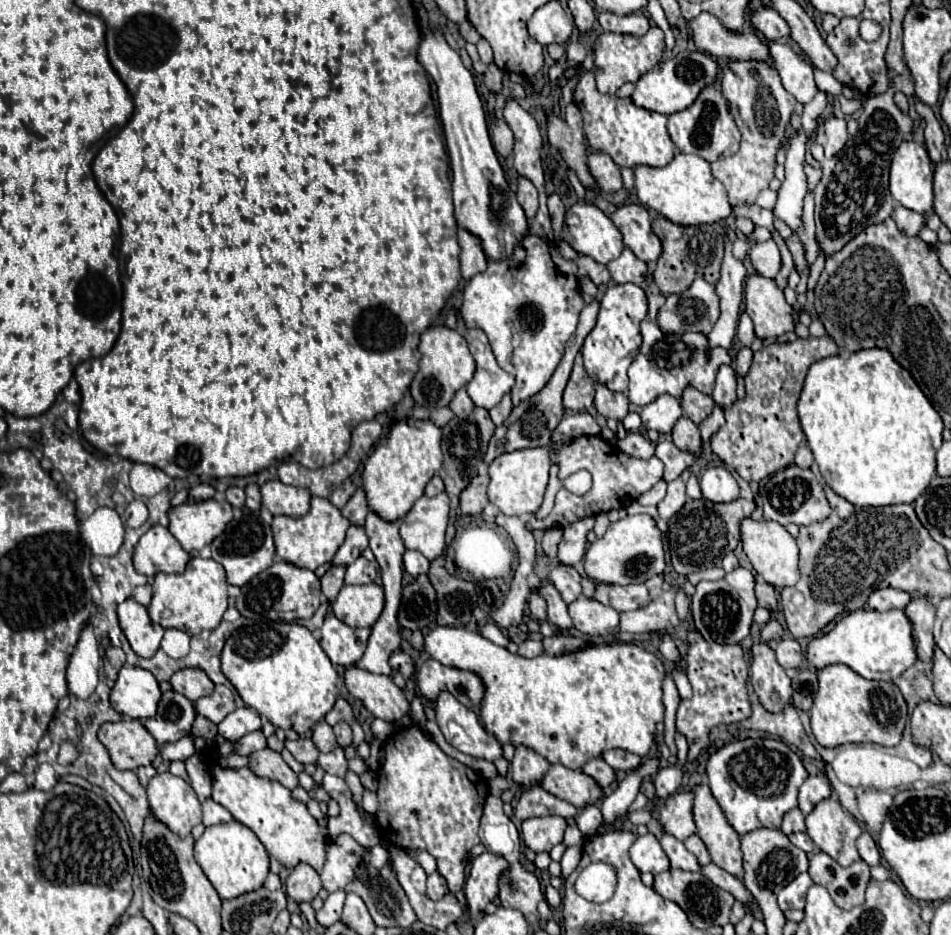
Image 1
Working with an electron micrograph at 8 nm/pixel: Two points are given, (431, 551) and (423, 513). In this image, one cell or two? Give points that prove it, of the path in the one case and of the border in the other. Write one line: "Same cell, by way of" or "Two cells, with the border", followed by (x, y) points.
Same cell, by way of (434, 531)

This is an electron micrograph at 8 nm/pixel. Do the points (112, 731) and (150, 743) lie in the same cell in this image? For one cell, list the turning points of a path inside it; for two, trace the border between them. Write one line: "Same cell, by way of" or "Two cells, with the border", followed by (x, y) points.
Same cell, by way of (128, 739), (138, 752)

